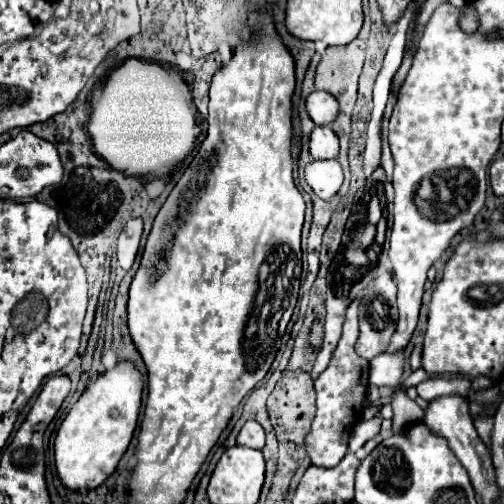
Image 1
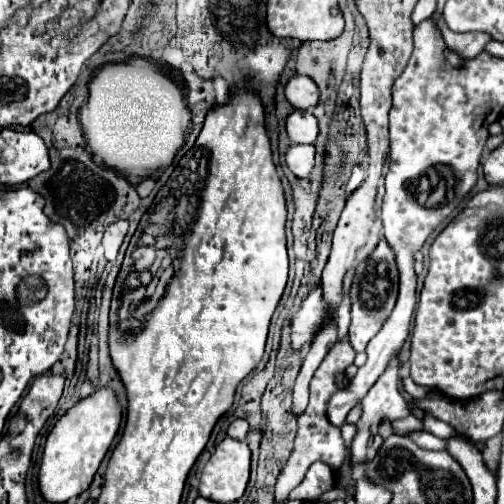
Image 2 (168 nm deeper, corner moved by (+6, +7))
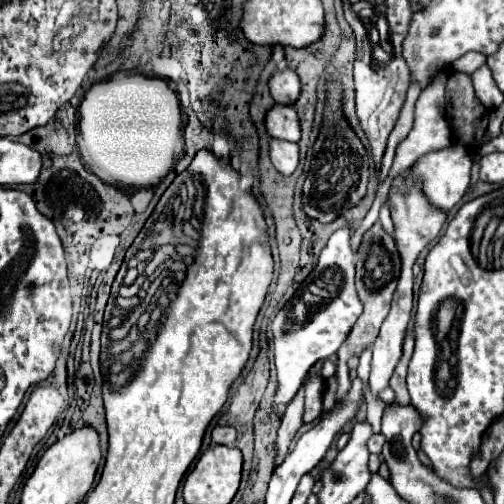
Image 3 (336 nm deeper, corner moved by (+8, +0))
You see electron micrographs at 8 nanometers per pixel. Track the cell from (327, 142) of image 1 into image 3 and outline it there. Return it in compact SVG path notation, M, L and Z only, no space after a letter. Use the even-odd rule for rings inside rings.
M274 105L266 115L266 129L270 137L298 143L302 129L300 129L300 117L294 107Z

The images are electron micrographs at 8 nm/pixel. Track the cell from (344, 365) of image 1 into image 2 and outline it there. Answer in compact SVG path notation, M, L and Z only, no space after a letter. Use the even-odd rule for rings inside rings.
M346 338L344 342L336 342L334 344L334 348L328 352L324 362L316 370L316 374L314 374L314 378L310 382L310 404L308 404L306 412L302 416L298 416L298 434L296 434L294 452L288 458L288 462L284 464L284 468L282 468L280 476L278 476L278 482L276 482L276 500L286 500L288 498L290 490L294 490L302 482L302 478L304 478L306 470L310 468L310 464L324 462L334 472L338 472L340 466L344 464L344 460L346 460L346 446L344 446L344 440L340 436L340 428L330 426L328 420L326 420L326 400L334 392L338 392L338 386L334 382L334 378L336 378L338 372L344 372L354 362L354 356L356 356L356 352L354 352L354 348L350 348L350 342Z

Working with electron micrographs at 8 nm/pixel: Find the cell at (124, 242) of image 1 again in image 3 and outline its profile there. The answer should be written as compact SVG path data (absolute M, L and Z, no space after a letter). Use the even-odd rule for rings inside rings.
M106 235L100 237L90 251L90 267L98 269L98 271L106 271L114 259L114 253L120 245L120 237L118 235Z

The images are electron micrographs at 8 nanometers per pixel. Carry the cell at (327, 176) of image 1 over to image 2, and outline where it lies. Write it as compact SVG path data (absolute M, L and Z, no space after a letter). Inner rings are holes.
M290 144L286 150L286 166L296 176L308 176L314 168L314 146L310 144Z

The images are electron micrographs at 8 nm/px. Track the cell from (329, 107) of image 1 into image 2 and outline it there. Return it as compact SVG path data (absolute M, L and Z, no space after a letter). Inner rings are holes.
M292 76L284 86L284 94L294 108L310 110L318 104L318 86L308 76Z

